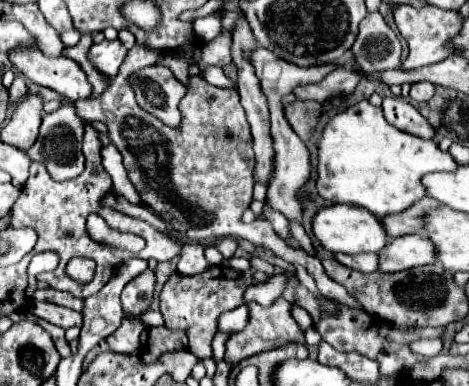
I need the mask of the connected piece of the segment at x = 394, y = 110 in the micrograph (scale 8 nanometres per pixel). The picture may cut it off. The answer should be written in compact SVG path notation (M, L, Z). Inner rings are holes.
M384 97L382 109L386 121L396 129L422 139L434 139L432 125L408 101L400 101L398 97Z

